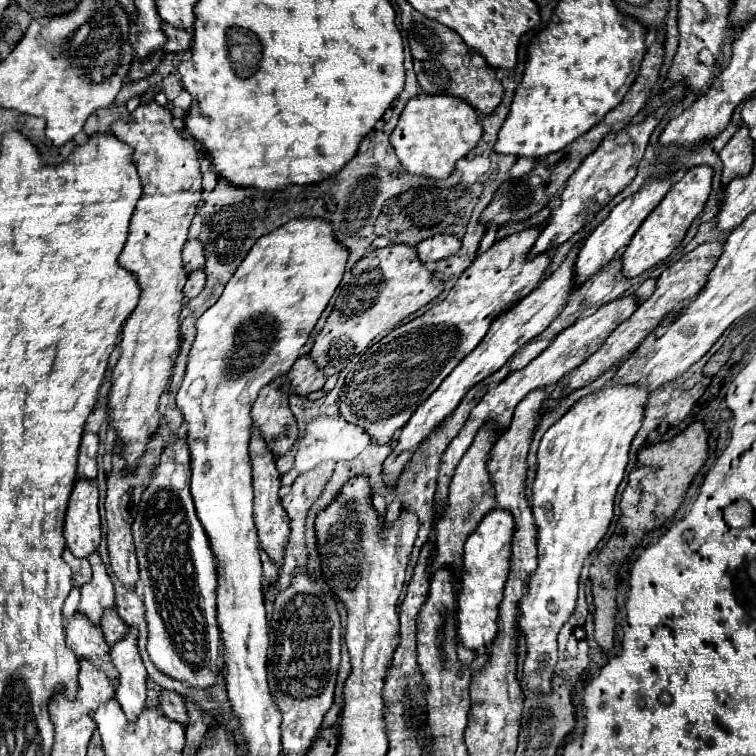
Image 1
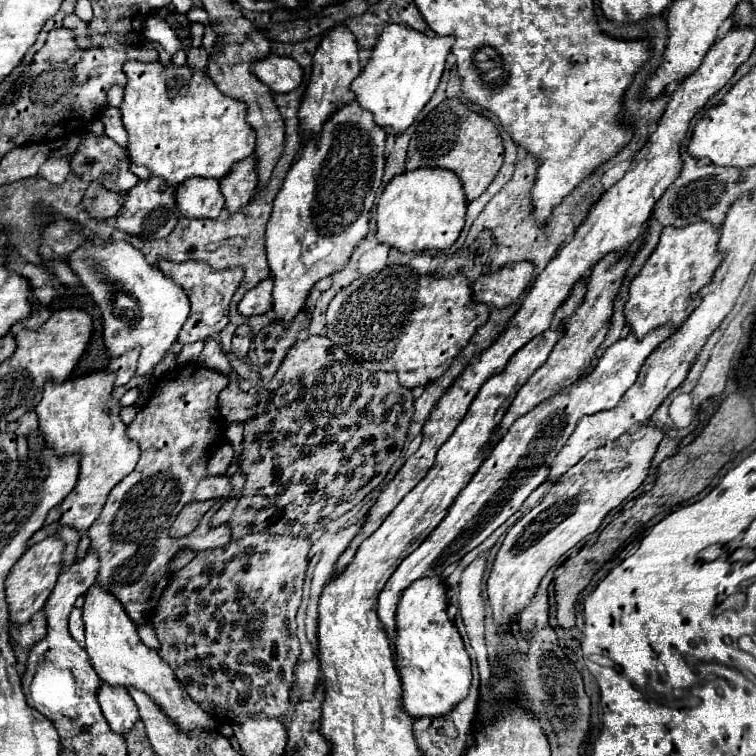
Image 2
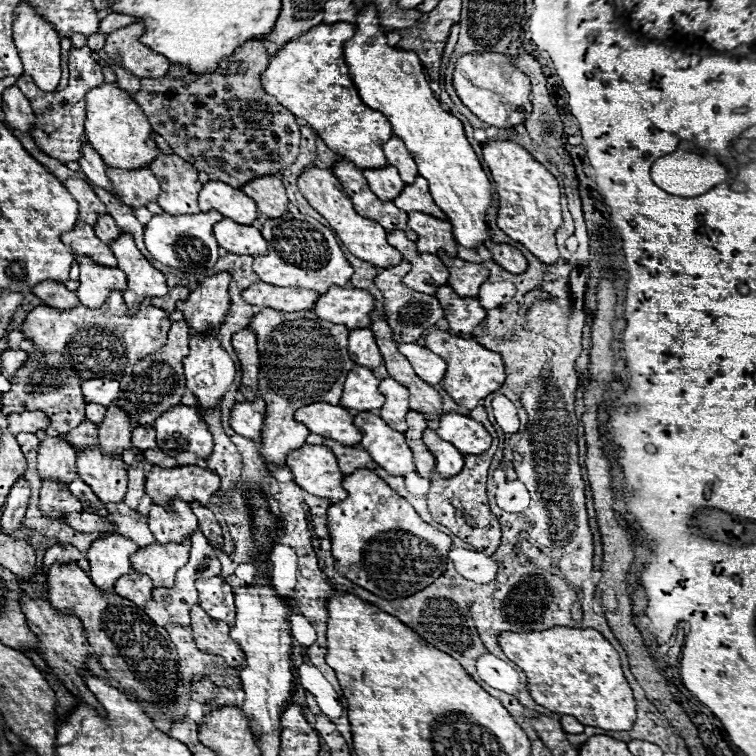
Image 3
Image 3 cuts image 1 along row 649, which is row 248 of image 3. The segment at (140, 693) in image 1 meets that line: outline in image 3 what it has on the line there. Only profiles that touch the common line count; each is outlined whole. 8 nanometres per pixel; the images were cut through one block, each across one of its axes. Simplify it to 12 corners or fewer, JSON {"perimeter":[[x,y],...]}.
{"perimeter":[[132,234],[110,244],[128,276],[128,314],[168,294],[166,276],[142,256]]}

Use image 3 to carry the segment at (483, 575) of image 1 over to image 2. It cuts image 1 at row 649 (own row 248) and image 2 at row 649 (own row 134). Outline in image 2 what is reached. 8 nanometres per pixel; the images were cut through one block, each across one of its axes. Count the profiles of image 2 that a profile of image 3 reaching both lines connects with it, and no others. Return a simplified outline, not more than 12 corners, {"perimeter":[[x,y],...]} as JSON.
{"perimeter":[[440,576],[398,604],[404,710],[448,716],[472,664]]}

